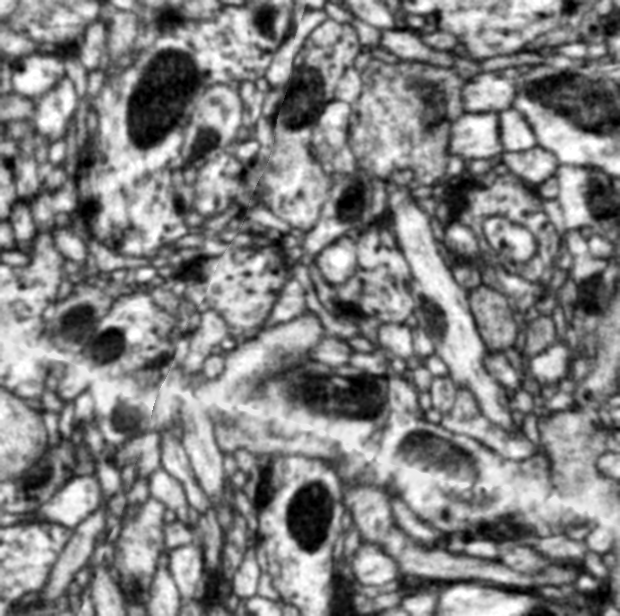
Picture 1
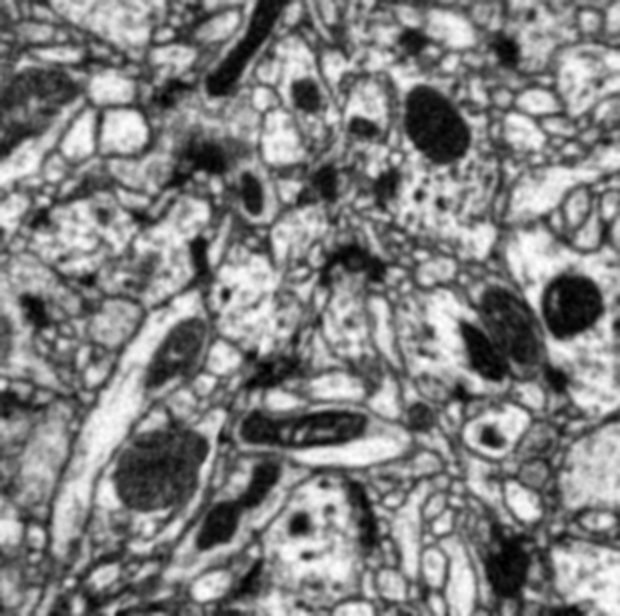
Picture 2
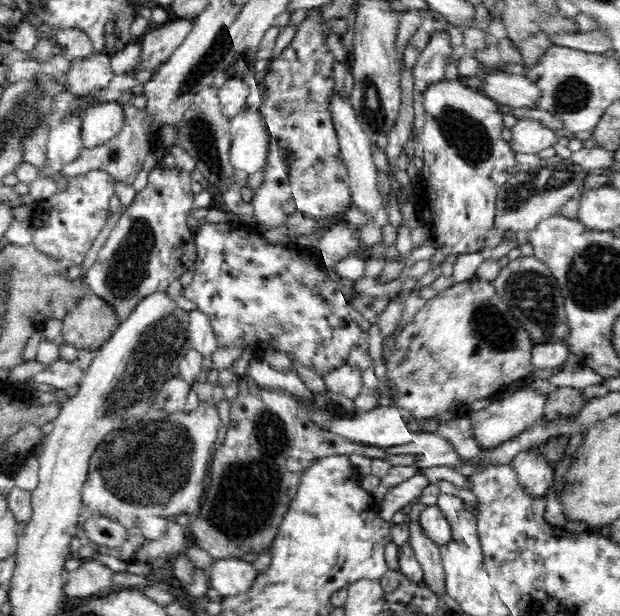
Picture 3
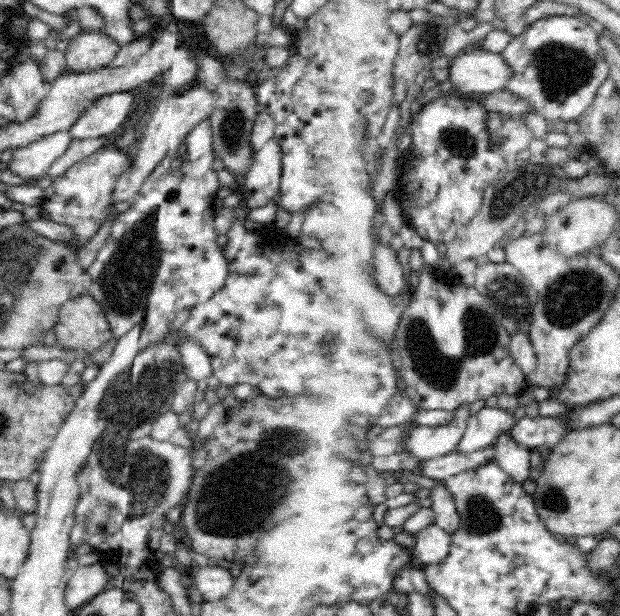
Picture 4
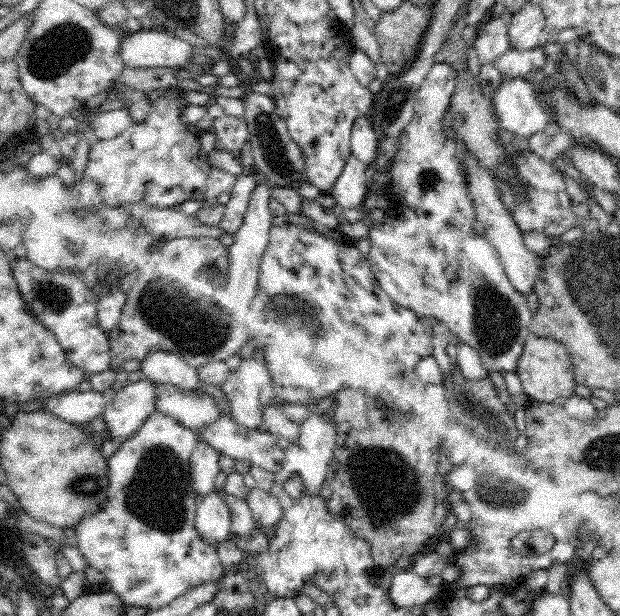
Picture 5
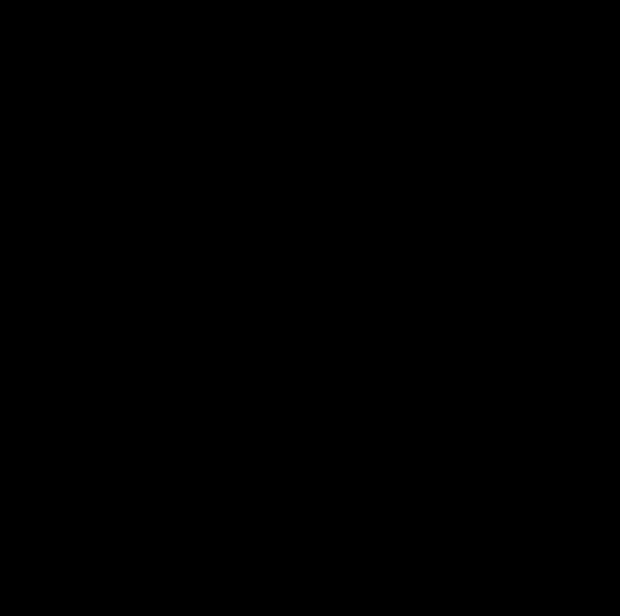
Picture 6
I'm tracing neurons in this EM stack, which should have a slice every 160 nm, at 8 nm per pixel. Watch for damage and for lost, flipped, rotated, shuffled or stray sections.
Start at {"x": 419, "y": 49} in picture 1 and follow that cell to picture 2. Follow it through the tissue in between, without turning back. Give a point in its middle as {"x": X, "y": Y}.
{"x": 168, "y": 60}

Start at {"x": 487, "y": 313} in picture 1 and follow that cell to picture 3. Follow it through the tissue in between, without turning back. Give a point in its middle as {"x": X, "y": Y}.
{"x": 90, "y": 324}

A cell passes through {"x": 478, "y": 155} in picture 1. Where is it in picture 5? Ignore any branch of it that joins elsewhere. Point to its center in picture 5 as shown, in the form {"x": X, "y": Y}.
{"x": 518, "y": 109}

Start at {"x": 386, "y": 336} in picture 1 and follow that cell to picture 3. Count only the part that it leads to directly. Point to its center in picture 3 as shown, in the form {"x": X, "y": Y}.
{"x": 200, "y": 337}

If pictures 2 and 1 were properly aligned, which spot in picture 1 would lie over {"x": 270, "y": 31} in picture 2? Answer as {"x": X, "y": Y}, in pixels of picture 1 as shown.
{"x": 343, "y": 25}

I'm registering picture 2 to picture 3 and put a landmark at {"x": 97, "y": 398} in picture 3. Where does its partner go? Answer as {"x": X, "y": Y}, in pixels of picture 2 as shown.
{"x": 110, "y": 404}

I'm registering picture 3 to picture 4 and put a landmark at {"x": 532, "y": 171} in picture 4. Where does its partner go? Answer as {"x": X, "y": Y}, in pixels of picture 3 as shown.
{"x": 539, "y": 169}

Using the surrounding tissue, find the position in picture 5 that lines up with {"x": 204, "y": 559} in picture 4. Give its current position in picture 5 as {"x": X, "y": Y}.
{"x": 412, "y": 565}

